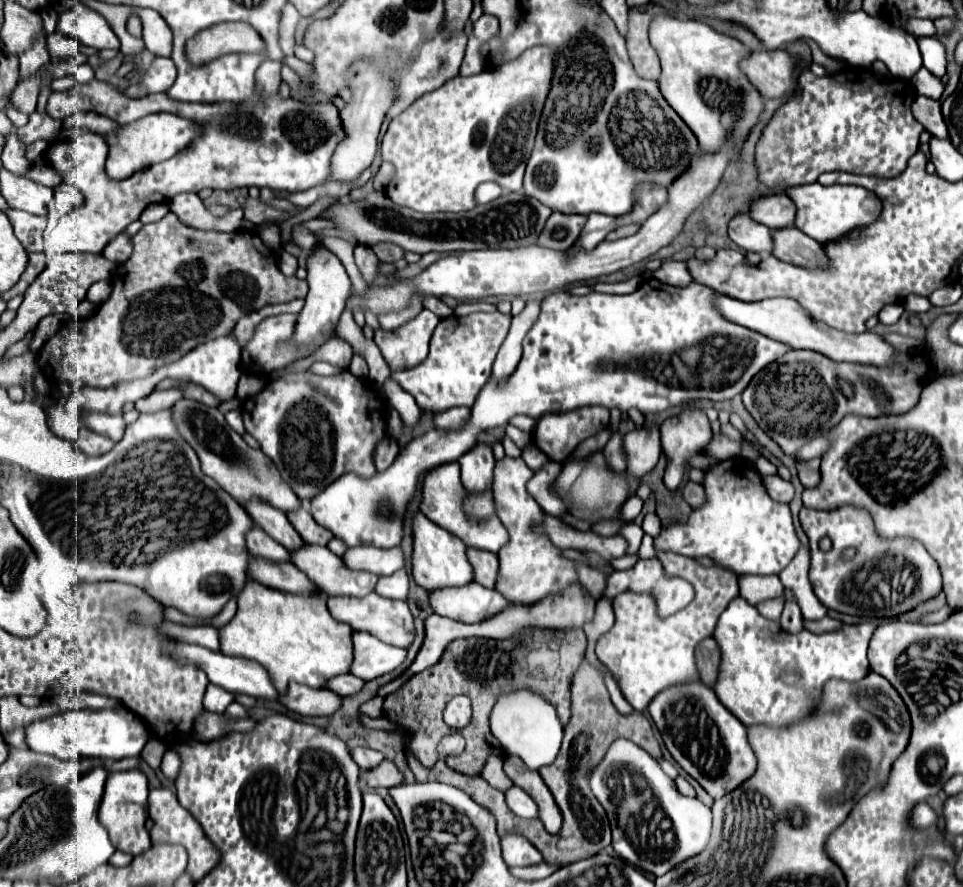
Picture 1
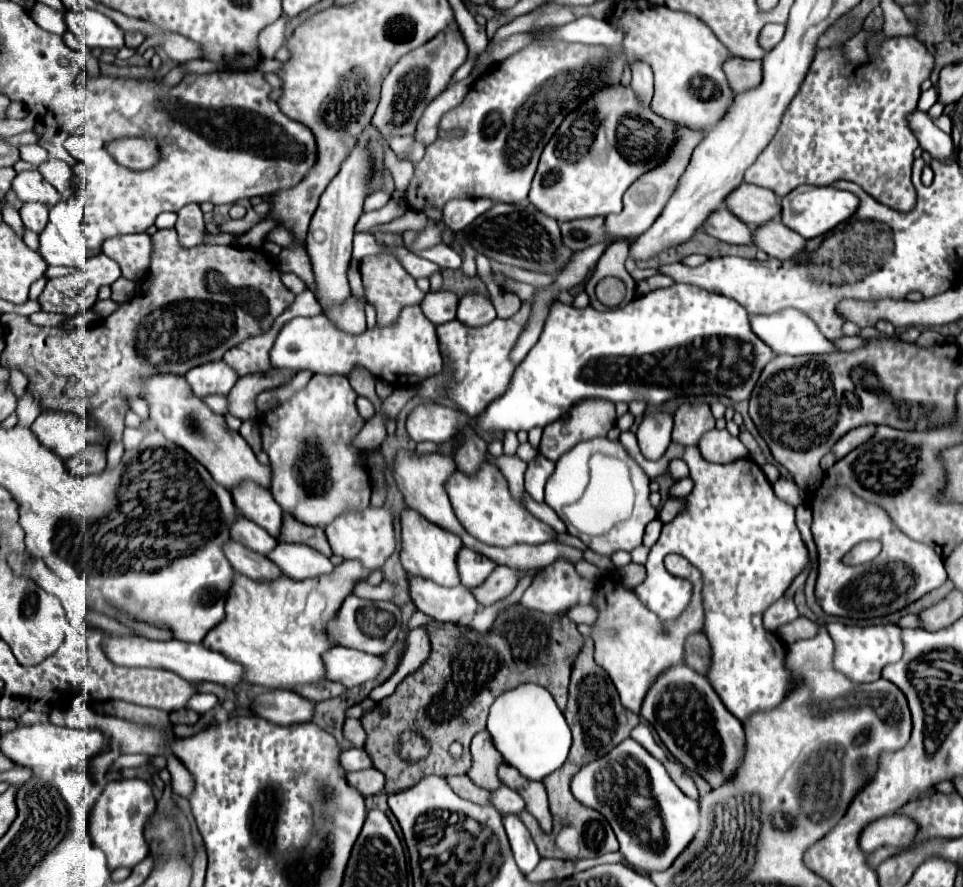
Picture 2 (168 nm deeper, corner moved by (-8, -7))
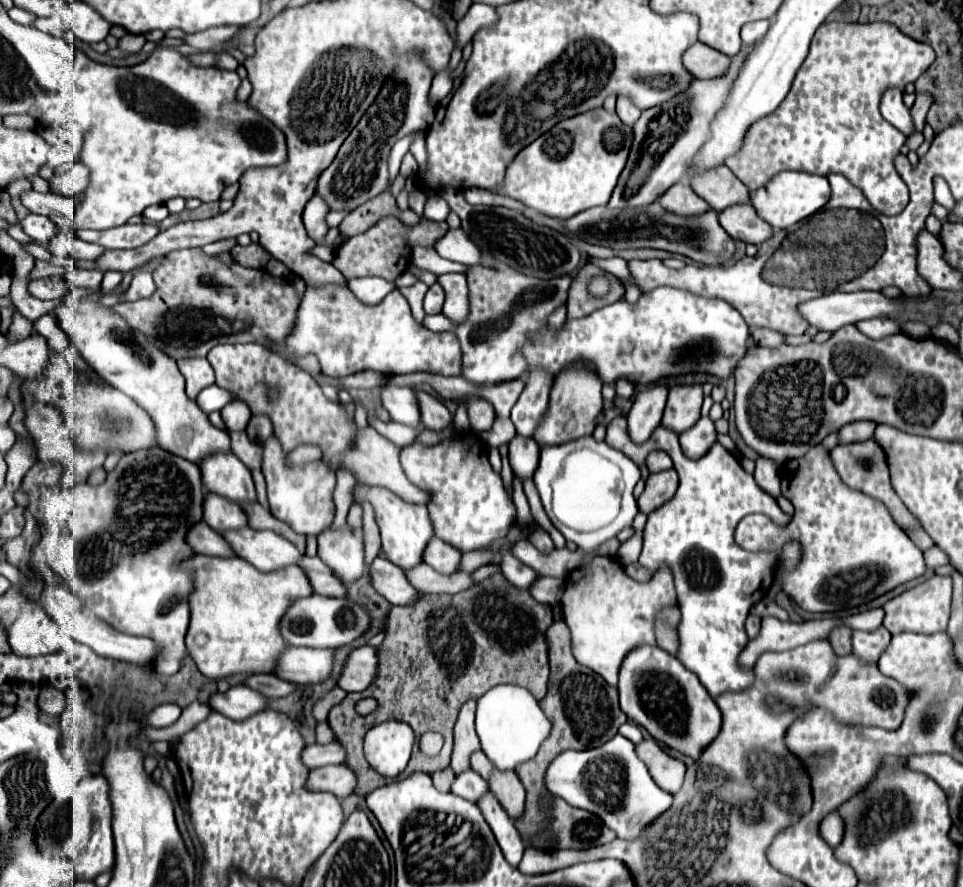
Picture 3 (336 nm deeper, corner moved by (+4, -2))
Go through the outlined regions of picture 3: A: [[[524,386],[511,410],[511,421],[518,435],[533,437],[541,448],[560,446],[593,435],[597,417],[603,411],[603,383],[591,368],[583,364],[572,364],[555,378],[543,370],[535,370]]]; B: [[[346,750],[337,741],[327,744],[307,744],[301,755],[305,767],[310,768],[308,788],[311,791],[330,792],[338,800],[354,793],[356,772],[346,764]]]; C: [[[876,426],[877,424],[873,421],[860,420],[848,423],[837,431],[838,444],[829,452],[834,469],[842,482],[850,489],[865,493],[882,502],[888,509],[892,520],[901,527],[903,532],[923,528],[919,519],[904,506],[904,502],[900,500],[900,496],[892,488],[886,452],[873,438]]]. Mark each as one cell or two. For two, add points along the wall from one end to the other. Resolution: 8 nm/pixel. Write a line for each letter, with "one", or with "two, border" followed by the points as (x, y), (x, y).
A: two, border (553, 378), (546, 409), (532, 436)
B: two, border (345, 762), (326, 764), (311, 769)
C: two, border (872, 438), (855, 442), (838, 444)

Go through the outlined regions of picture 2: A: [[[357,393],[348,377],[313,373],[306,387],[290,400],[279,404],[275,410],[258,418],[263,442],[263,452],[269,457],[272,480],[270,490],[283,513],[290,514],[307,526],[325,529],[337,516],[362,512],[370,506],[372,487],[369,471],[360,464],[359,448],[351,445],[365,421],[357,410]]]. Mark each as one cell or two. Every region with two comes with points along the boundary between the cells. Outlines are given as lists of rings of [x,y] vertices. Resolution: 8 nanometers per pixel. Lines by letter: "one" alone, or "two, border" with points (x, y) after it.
A: one

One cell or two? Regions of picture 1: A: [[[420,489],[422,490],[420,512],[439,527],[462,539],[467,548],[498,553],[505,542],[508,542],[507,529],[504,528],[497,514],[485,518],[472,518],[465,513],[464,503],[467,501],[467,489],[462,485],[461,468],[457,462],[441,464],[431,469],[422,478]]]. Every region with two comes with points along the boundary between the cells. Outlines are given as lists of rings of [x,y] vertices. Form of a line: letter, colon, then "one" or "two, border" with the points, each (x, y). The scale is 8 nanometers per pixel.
A: one

